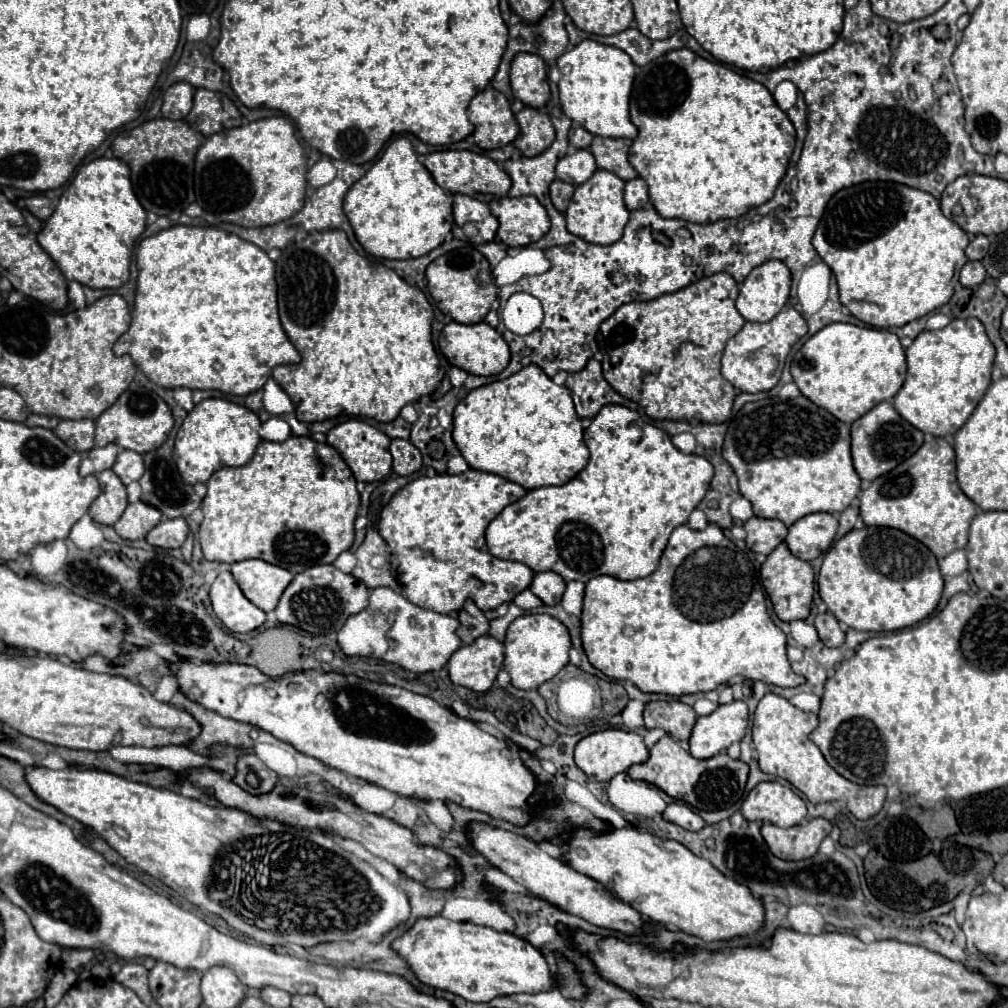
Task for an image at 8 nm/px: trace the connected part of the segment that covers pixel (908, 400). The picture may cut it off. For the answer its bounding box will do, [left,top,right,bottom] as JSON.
[893,318,995,434]

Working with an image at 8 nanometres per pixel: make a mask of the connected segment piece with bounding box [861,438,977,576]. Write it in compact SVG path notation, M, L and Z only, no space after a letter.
M943 438L925 442L909 460L901 462L893 472L879 476L861 492L863 522L867 526L897 528L921 540L941 558L939 568L943 576L957 576L967 570L967 558L961 548L967 544L969 524L975 514L977 506L963 494L955 478L955 452Z

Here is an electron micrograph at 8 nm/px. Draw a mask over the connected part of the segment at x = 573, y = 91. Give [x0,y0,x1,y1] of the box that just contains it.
[557,40,637,138]

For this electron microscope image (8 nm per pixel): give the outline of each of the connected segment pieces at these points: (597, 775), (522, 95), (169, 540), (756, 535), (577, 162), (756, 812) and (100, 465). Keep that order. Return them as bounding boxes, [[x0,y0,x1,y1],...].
[[575,730,649,782],[511,52,551,108],[145,520,189,550],[745,516,787,554],[557,150,597,186],[741,781,807,828],[79,444,119,476]]

